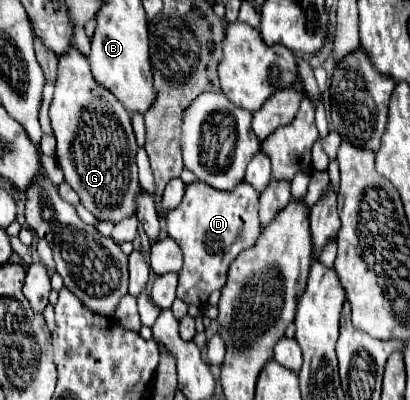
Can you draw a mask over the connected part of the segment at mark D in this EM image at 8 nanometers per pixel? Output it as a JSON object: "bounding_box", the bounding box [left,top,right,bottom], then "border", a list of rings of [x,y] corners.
{"bounding_box":[165,179,261,307],"border":[[[199,179],[187,185],[185,195],[175,211],[165,213],[167,233],[179,243],[185,257],[177,283],[179,299],[203,307],[207,303],[207,297],[215,289],[221,289],[225,285],[227,271],[233,259],[243,249],[251,247],[261,233],[257,207],[259,195],[245,181],[241,181],[233,191],[217,191],[207,183],[201,183]]]}

